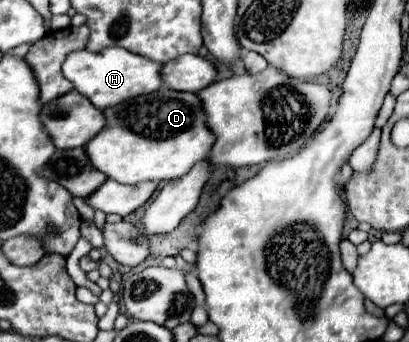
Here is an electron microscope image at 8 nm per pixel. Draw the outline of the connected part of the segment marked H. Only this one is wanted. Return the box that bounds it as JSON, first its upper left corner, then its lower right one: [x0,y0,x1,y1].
[62,46,162,110]

